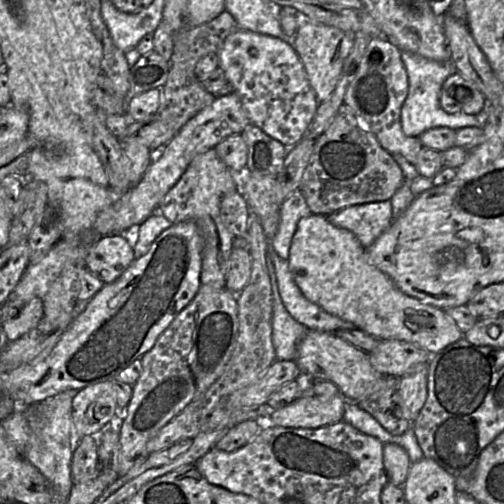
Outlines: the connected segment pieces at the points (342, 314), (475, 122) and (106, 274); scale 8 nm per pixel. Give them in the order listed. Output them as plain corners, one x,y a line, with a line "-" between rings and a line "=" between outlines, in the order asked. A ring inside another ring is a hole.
311,214
300,219
287,261
295,283
309,301
379,340
412,343
435,355
465,338
444,310
404,294
388,275
370,263
367,249
357,237
333,225
327,216
=
401,51
401,58
408,75
408,94
400,114
401,127
406,136
419,137
424,131
435,127
453,130
463,127
484,128
487,122
485,110
477,115
468,115
449,114
442,109
439,101
442,84
455,72
451,62
437,62
409,51
=
122,235
99,238
90,246
85,267
103,284
116,281
134,262
133,248

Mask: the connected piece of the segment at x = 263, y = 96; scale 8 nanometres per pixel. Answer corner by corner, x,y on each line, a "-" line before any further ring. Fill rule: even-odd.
239,27
224,40
216,54
219,67
239,96
251,123
287,148
297,144
309,129
320,102
293,46
280,38

